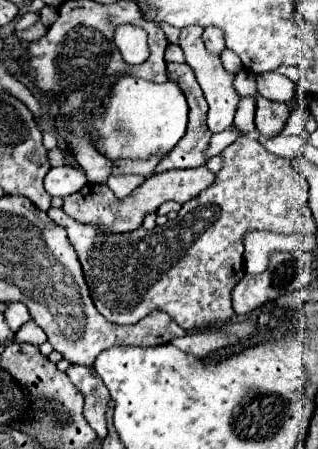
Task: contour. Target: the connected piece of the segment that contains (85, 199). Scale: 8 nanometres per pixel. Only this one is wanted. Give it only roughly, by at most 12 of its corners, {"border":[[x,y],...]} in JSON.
{"border":[[207,166],[151,174],[125,200],[87,184],[63,210],[105,232],[137,230],[163,202],[215,182]]}

